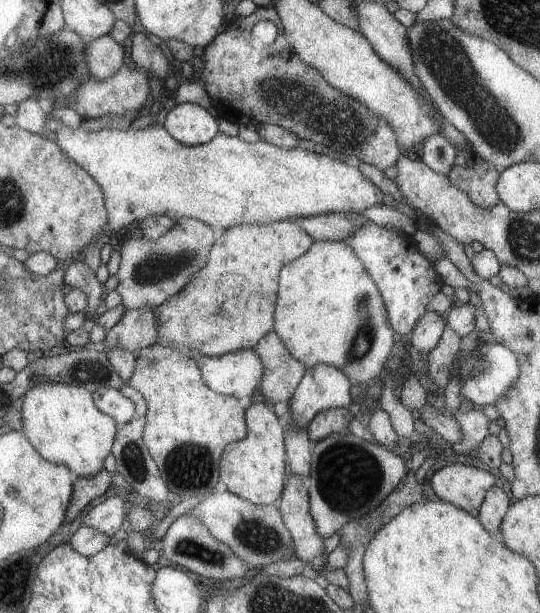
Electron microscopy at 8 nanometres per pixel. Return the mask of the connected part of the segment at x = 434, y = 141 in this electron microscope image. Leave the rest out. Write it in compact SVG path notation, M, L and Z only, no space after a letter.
M431 134L421 146L421 161L433 172L447 175L453 166L456 150L441 134Z

